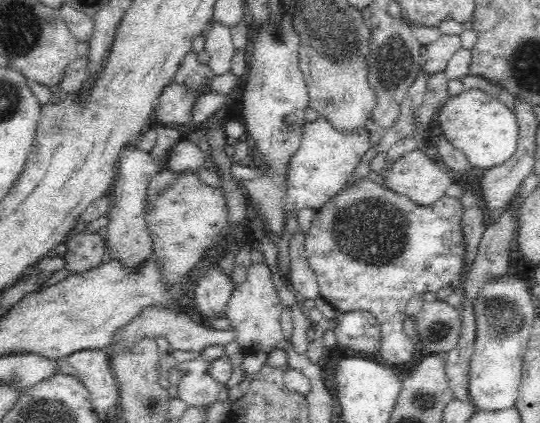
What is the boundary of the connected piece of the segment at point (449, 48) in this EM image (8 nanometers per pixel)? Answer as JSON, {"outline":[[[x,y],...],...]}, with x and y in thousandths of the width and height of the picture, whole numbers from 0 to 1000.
{"outline":[[[815,80],[807,95],[787,109],[783,165],[791,182],[822,170],[835,135],[856,111],[850,80]]]}

